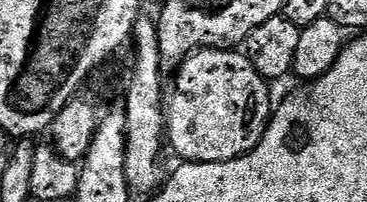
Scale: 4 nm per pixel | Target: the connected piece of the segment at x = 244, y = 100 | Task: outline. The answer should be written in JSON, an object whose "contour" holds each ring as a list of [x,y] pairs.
{"contour":[[[199,48],[190,53],[176,69],[178,77],[174,89],[169,89],[164,100],[166,114],[165,139],[174,147],[174,152],[182,162],[228,162],[251,152],[262,140],[264,130],[270,124],[272,100],[271,85],[252,66],[250,59],[238,50],[224,48]]]}

